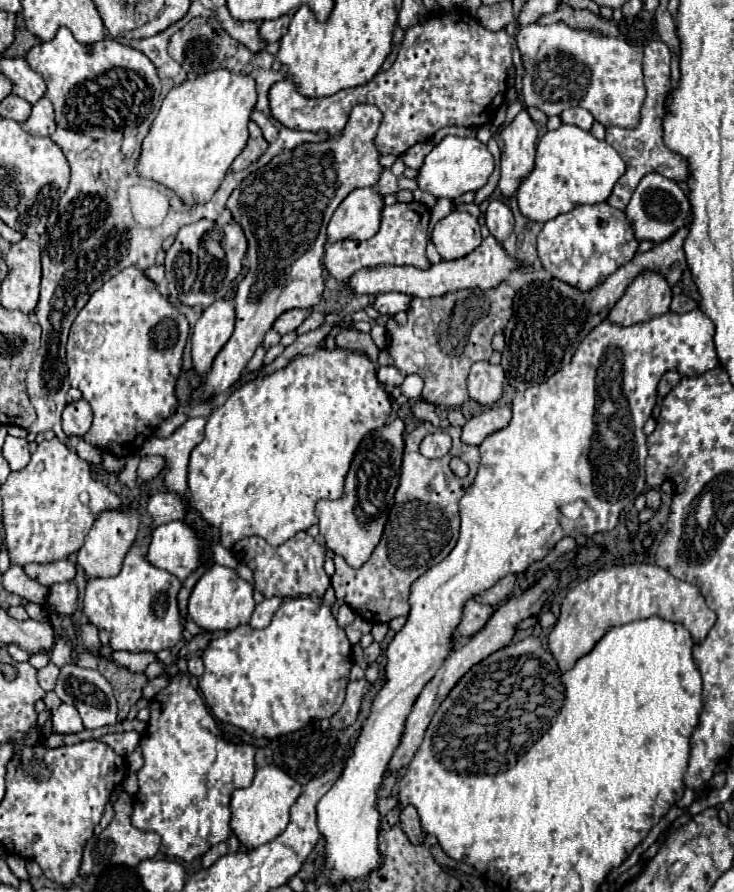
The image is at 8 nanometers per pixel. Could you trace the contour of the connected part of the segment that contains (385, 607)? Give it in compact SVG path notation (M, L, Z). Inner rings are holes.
M421 422L413 432L405 434L405 452L401 480L395 492L395 508L389 514L381 542L377 544L373 556L361 568L351 568L343 556L335 556L335 573L331 577L331 586L336 598L339 602L347 602L357 612L357 616L361 616L369 624L391 622L395 616L407 616L407 598L411 584L421 574L425 574L425 570L447 558L459 536L457 502L477 474L479 448L467 446L459 440L461 428L447 426L445 432L453 438L451 452L443 458L429 460L419 452L419 444L431 432L435 432L435 426L431 422ZM455 456L469 466L469 474L465 478L455 476L449 468L449 462Z

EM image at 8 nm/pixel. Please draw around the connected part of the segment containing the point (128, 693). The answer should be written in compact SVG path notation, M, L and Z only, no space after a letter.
M91 652L81 654L79 664L83 668L93 668L93 670L101 672L109 680L109 684L113 686L113 692L117 696L117 708L119 708L117 718L119 718L119 722L123 722L127 718L129 708L141 698L143 686L149 682L149 680L145 680L145 674L129 672L127 668L113 662L111 658L95 656Z

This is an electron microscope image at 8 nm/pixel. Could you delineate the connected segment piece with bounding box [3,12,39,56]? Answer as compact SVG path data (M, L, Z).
M19 12L19 14L17 14L15 40L13 40L13 44L11 44L3 54L5 54L5 56L25 56L25 52L27 52L31 46L35 46L35 44L39 44L39 38L33 36L33 34L25 28L23 16L21 16L21 12Z

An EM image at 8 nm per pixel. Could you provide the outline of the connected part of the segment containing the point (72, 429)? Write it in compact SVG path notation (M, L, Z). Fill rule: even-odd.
M81 398L77 402L67 404L65 412L63 412L63 430L65 430L65 434L83 438L83 434L91 426L91 418L93 418L93 412L91 412L87 400Z

